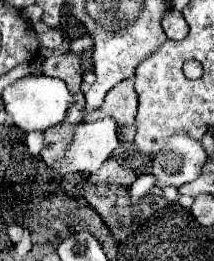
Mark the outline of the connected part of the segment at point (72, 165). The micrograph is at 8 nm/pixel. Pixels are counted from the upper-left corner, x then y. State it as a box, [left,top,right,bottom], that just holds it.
[52,117,118,177]

